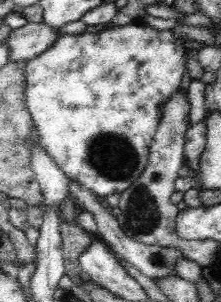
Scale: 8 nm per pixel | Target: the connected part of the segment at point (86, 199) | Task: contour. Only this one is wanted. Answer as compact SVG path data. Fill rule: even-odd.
M76 182L69 183L69 191L71 191L71 195L75 197L76 201L78 201L86 211L93 213L101 240L108 245L108 248L114 254L116 253L120 258L131 263L139 272L151 280L158 281L160 279L178 277L176 262L180 261L180 259L184 259L184 255L179 249L159 245L146 245L128 238L128 236L120 230L116 218L110 214L110 208L98 196L94 196L90 190Z

